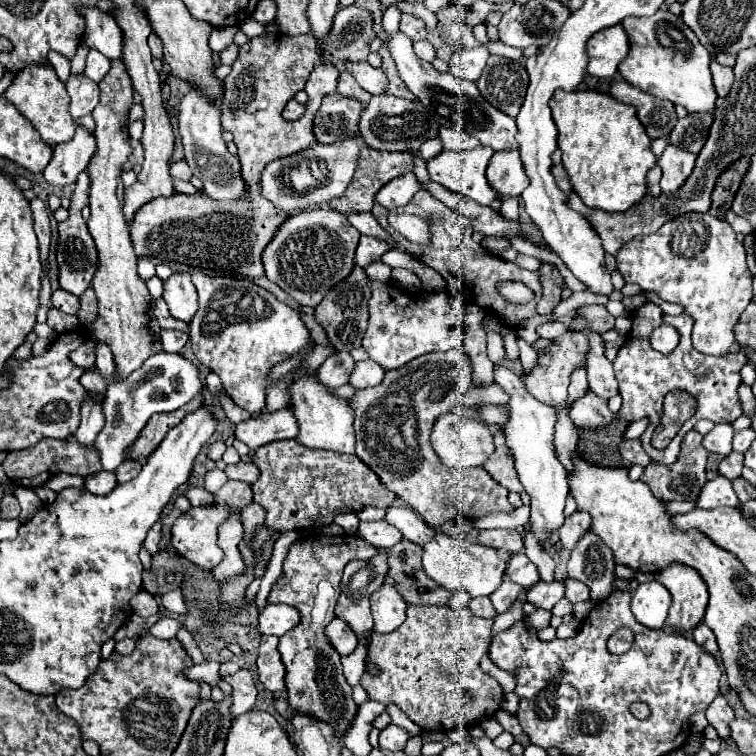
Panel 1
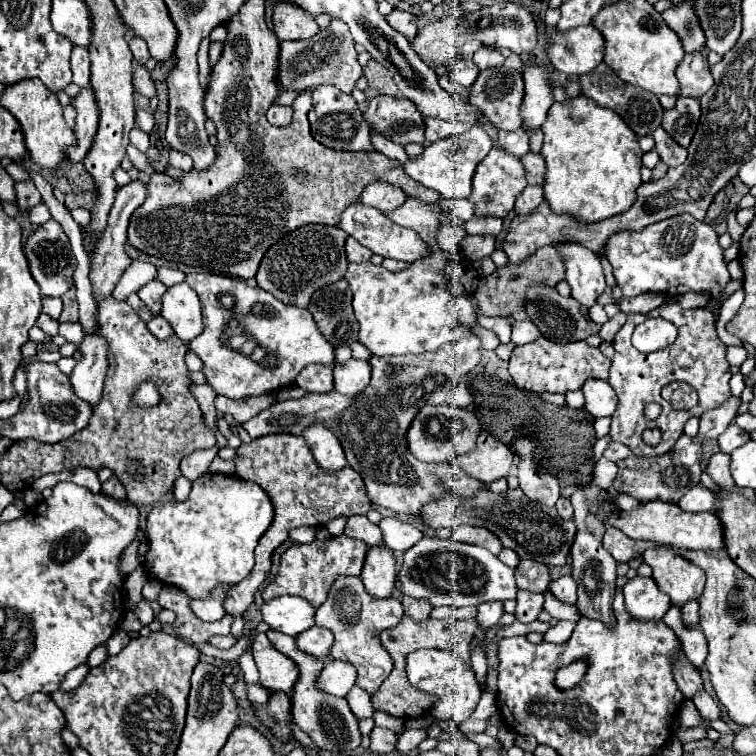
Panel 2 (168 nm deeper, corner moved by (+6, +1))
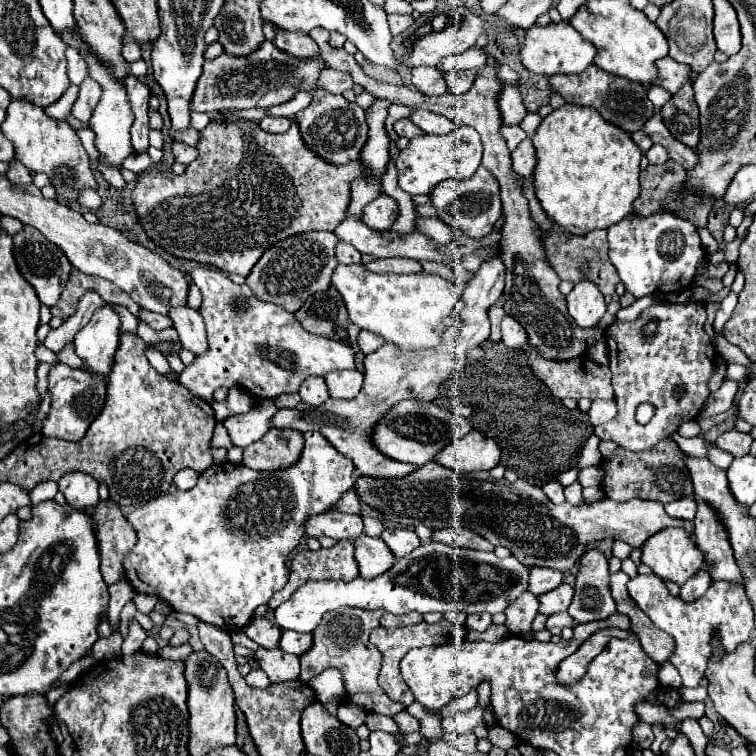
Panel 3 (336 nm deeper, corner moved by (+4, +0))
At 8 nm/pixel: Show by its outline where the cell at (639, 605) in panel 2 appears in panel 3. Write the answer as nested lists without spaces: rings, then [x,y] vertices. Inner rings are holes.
[[[653,573],[637,575],[627,583],[627,589],[631,599],[653,621],[653,625],[675,639],[677,649],[671,657],[671,663],[677,667],[685,687],[699,687],[699,681],[703,679],[707,667],[707,659],[711,655],[709,641],[713,635],[719,635],[723,647],[727,651],[733,651],[741,641],[749,639],[749,635],[755,631],[753,607],[745,595],[743,585],[733,585],[727,581],[711,583],[707,593],[695,603],[683,603],[681,599],[671,597],[663,579]]]

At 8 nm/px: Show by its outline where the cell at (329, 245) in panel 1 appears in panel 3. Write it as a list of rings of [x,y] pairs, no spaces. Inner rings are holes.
[[[311,231],[287,237],[263,253],[263,257],[247,277],[247,285],[261,301],[281,305],[283,309],[295,313],[309,295],[331,287],[331,275],[339,265],[339,261],[335,259],[337,243],[339,237],[327,231]]]

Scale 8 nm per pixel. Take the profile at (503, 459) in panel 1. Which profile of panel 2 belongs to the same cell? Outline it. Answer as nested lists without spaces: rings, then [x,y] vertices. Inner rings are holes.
[[[481,432],[477,446],[465,454],[453,454],[451,462],[465,474],[473,476],[483,484],[491,484],[497,478],[507,478],[513,464],[513,452],[495,440],[489,432]]]

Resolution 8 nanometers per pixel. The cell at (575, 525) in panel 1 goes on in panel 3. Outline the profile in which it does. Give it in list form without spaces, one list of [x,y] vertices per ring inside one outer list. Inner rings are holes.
[[[549,481],[547,485],[543,485],[543,493],[557,505],[565,503],[565,495],[563,495],[563,485],[559,481]]]

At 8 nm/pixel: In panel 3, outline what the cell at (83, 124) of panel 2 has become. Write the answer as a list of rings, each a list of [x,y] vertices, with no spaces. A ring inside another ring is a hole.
[[[87,77],[81,85],[81,91],[79,91],[79,97],[71,109],[71,115],[75,119],[79,119],[83,125],[89,125],[91,111],[99,105],[99,95],[101,95],[99,83],[95,83],[95,79]]]

